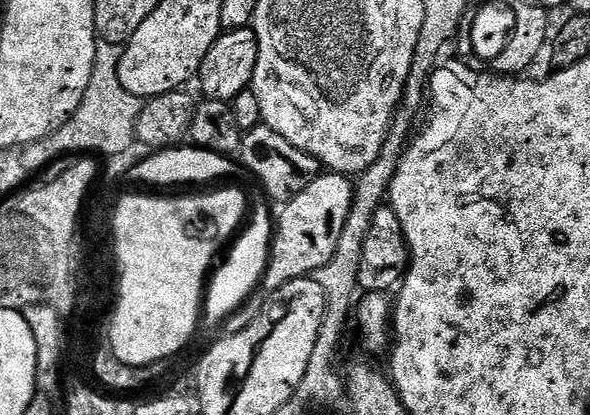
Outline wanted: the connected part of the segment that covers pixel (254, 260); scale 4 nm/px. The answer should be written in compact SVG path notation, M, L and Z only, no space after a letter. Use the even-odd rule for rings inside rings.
M254 212L250 213L249 223L238 233L237 239L230 245L230 248L232 248L231 253L227 256L227 261L220 268L218 265L214 269L213 275L206 285L206 319L208 316L209 319L216 320L216 322L226 320L235 309L240 308L245 303L248 299L247 295L254 288L258 289L260 287L265 265L269 259L269 249L272 241L271 235L273 232L273 216L270 216L267 212ZM250 220L251 225L249 225Z

